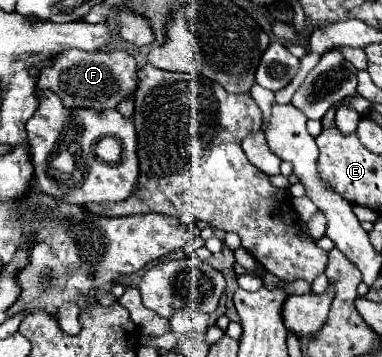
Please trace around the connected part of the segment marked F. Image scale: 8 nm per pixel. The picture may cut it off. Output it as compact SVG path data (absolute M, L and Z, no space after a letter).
M66 49L58 53L52 65L44 67L38 77L38 91L56 93L66 109L92 107L96 111L116 109L120 101L132 99L138 87L138 67L132 55L126 51L80 51Z

